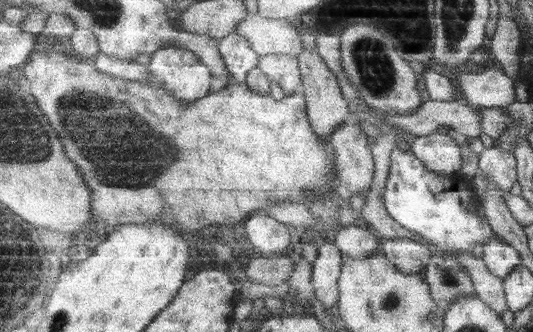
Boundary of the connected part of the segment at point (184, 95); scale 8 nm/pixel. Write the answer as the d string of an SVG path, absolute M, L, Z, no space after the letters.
M161 48L150 56L152 83L163 85L183 102L196 102L210 94L212 71L191 50Z

